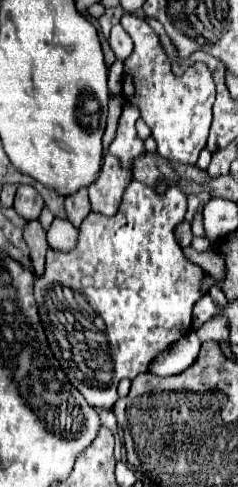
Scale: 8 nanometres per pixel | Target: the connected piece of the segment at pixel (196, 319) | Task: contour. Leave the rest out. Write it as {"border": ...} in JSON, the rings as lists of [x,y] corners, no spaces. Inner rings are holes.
{"border":[[[210,294],[201,297],[201,301],[199,301],[199,303],[195,305],[195,309],[193,309],[193,329],[199,329],[199,327],[211,319],[217,311],[219,311],[219,307],[213,303]]]}

